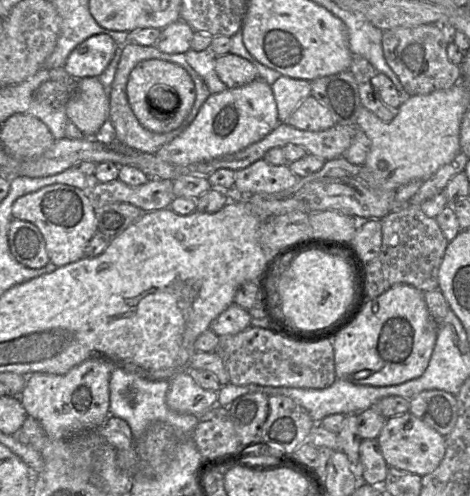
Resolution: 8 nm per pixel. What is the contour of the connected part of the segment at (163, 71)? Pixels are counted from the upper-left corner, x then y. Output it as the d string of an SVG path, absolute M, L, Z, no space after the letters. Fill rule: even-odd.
M157 58L136 65L130 73L126 94L140 124L155 133L167 133L179 128L196 99L195 85L188 72L175 63Z

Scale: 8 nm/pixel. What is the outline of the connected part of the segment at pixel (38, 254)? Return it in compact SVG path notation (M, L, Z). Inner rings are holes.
M13 218L8 244L15 259L28 268L39 269L50 262L42 233L31 222Z

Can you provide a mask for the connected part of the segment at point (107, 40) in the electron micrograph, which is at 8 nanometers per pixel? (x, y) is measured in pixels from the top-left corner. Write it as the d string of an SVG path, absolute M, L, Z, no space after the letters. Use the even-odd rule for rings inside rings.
M108 34L91 36L71 52L64 69L75 79L99 77L114 58L118 47Z

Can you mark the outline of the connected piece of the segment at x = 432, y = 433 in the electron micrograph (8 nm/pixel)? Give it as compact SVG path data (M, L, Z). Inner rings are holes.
M411 412L386 419L377 441L388 467L408 471L420 477L433 472L439 466L446 450L445 437Z

